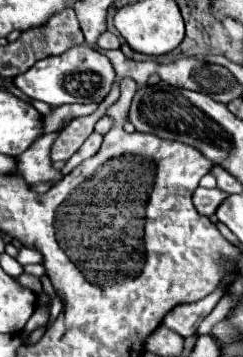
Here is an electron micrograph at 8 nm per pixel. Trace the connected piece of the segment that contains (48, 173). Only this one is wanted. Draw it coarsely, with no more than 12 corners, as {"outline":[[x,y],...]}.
{"outline":[[61,131],[45,133],[21,159],[29,185],[55,185],[65,177],[53,167],[51,145]]}

